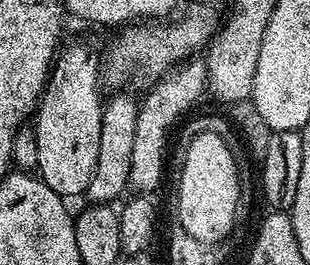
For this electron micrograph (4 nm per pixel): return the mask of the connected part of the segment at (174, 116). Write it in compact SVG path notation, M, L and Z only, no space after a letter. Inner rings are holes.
M190 57L166 71L154 83L157 84L146 93L145 99L143 95L137 108L135 142L131 156L129 182L134 188L137 186L141 193L149 193L152 187L160 185L161 179L163 183L163 176L167 171L167 152L171 147L171 132L194 110L192 107L200 101L201 94L206 94L205 60Z

